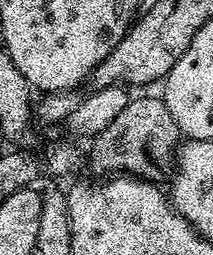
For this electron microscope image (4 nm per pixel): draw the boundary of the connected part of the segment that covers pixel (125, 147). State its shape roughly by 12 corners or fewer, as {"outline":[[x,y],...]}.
{"outline":[[159,95],[129,99],[86,164],[164,182],[180,127]]}

